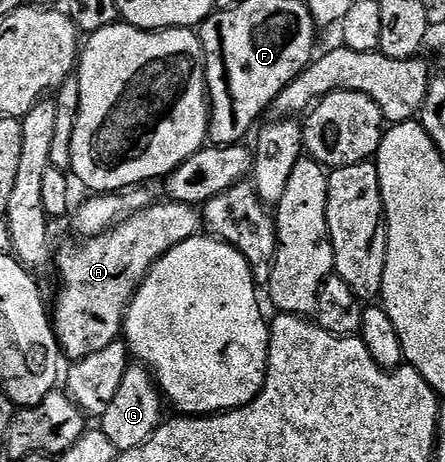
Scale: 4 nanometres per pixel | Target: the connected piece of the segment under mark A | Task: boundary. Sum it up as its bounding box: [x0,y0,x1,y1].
[51,202,203,360]

